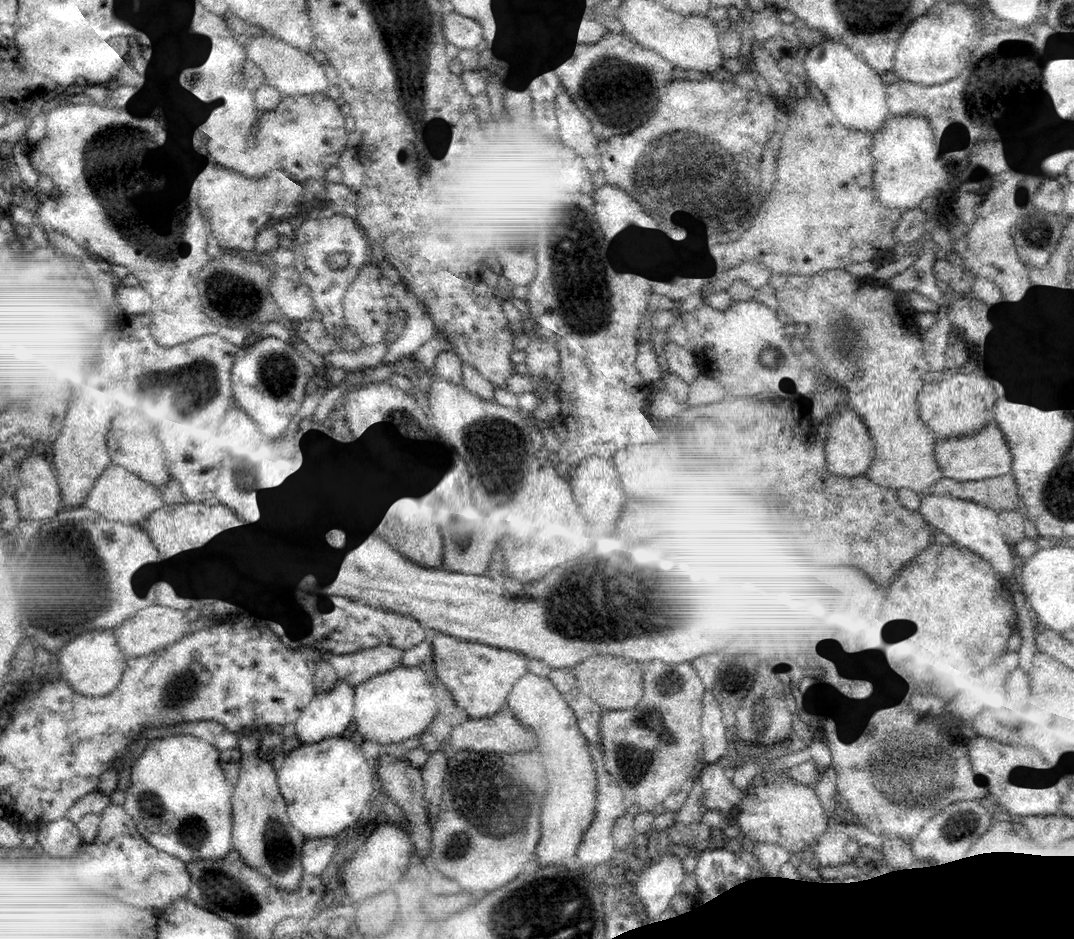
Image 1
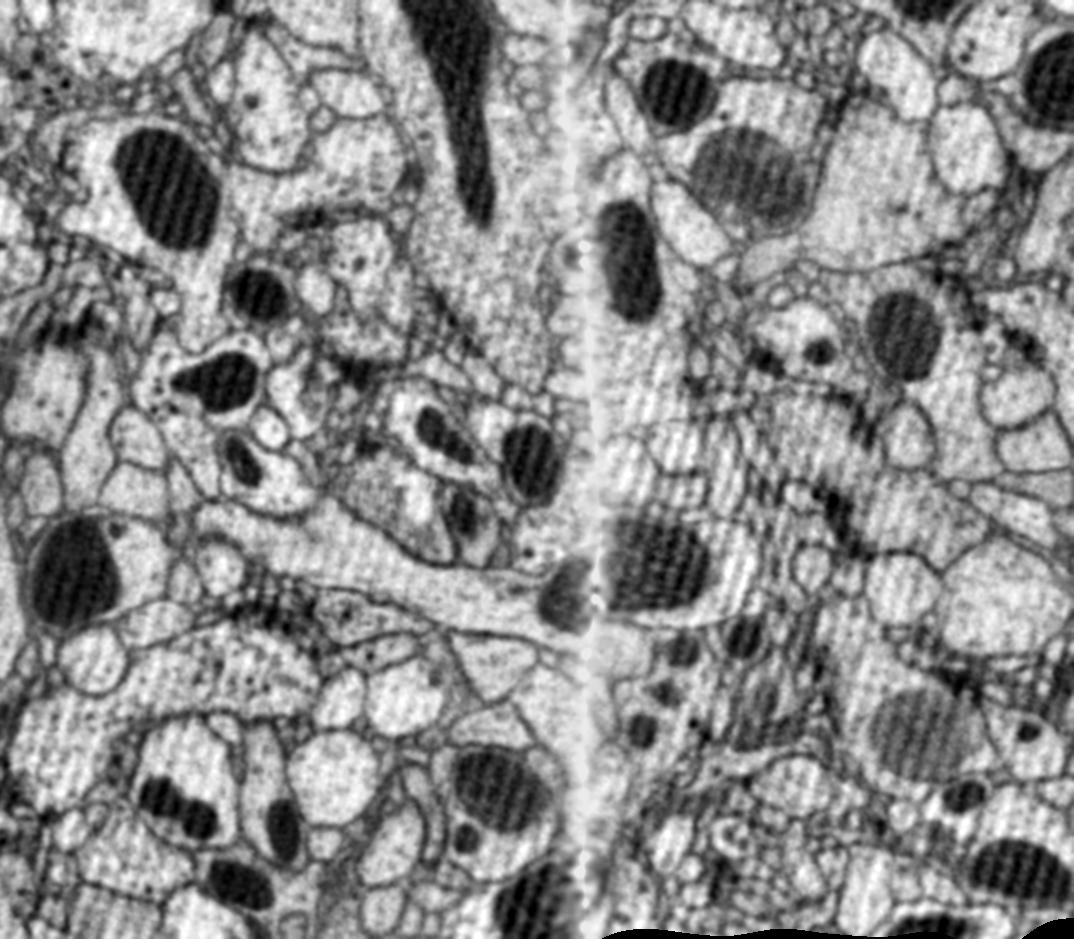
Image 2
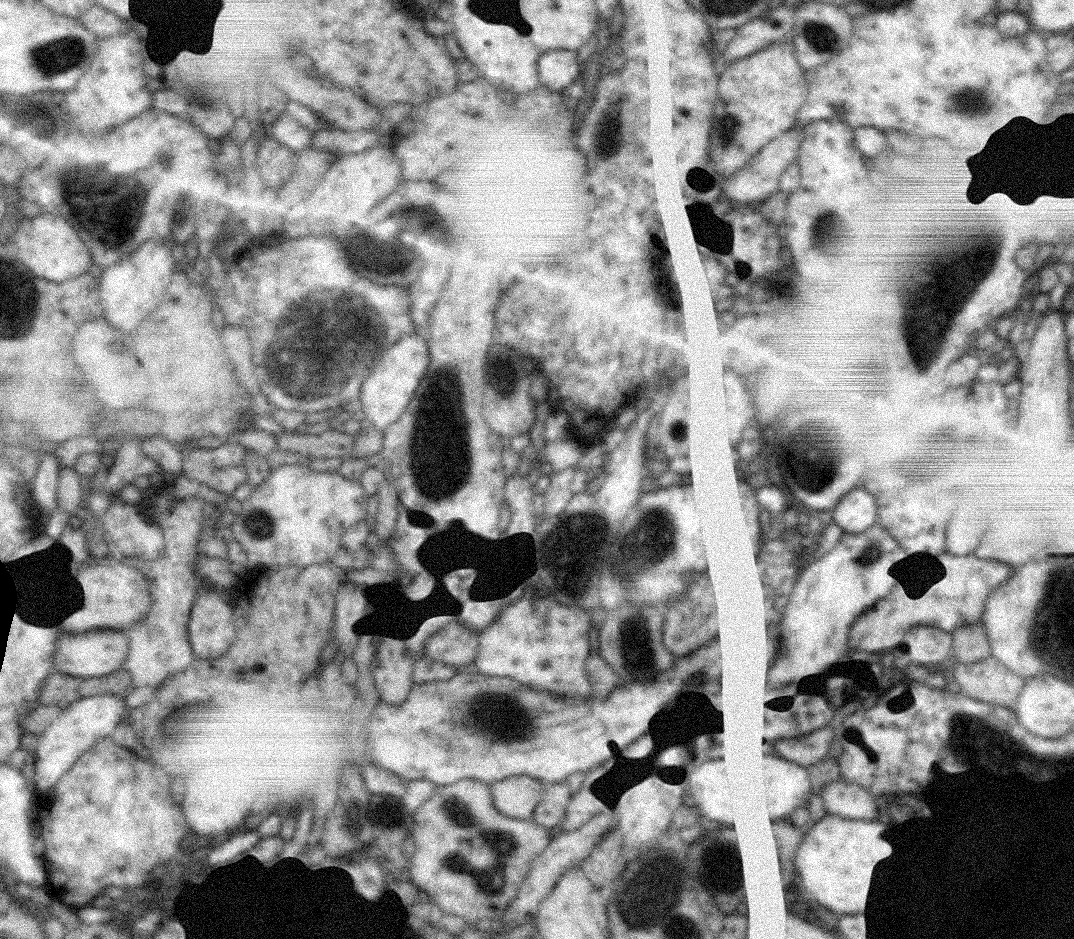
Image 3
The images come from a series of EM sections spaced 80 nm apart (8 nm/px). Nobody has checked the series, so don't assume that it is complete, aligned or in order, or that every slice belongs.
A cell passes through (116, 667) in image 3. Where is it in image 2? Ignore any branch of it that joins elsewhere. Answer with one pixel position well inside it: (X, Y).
(1043, 447)

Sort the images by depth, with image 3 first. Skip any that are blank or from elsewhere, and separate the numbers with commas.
3, 1, 2

